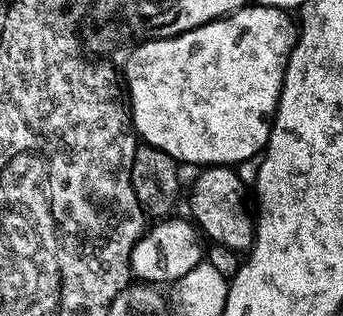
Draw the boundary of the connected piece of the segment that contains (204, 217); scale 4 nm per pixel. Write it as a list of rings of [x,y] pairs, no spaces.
[[[210,165],[194,179],[194,188],[190,191],[189,218],[196,224],[199,232],[211,244],[230,247],[239,253],[249,252],[254,245],[256,223],[246,212],[246,195],[242,192],[242,179],[230,165]]]

